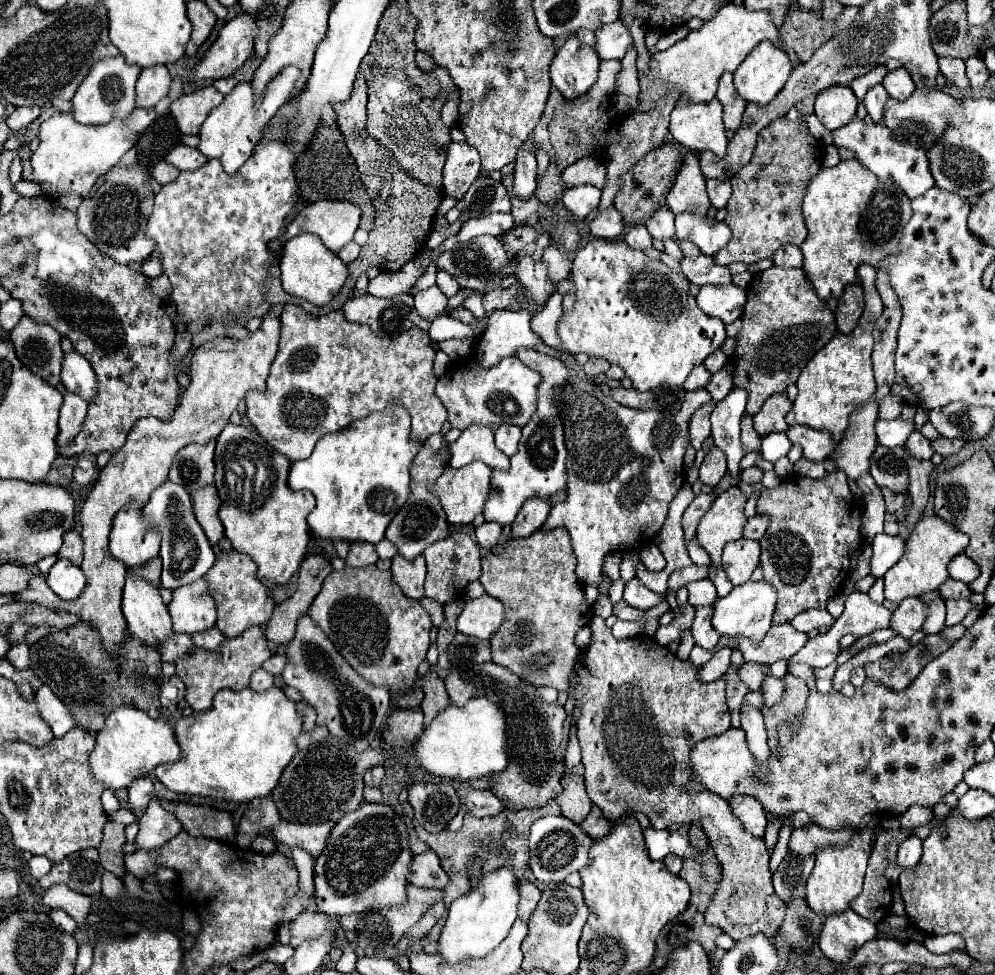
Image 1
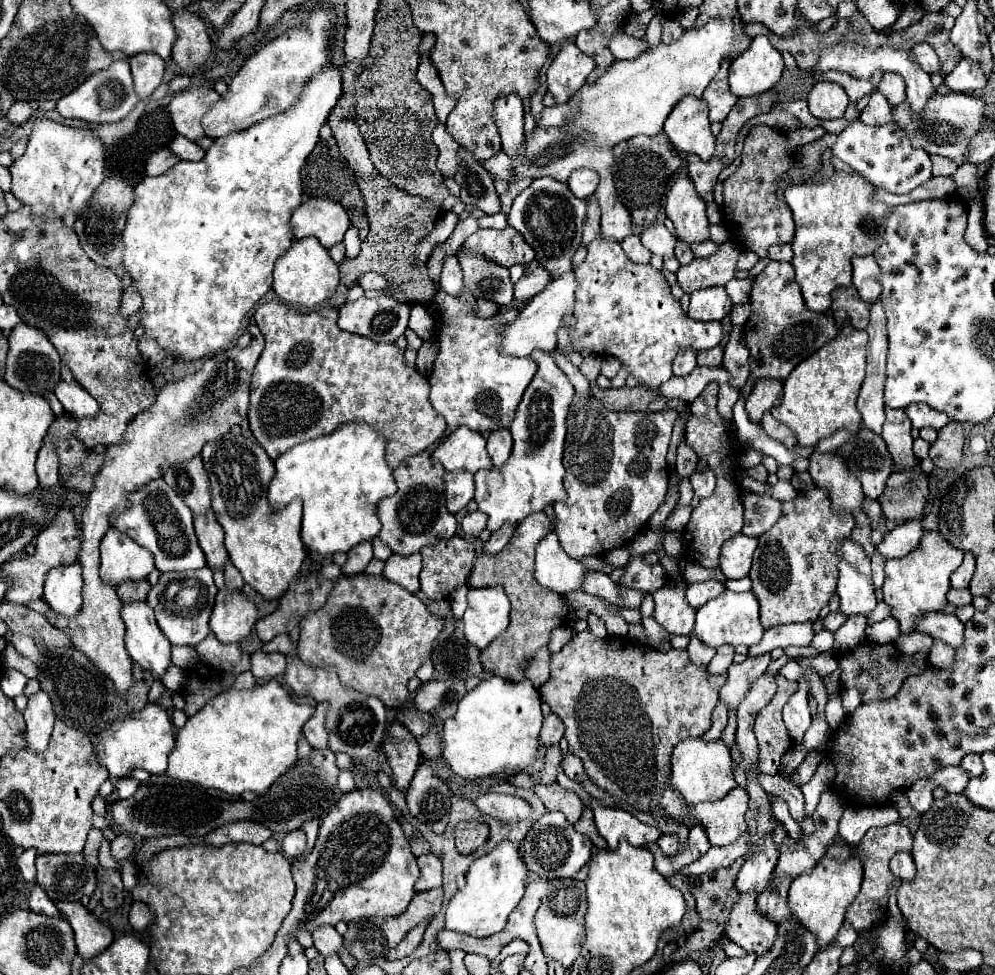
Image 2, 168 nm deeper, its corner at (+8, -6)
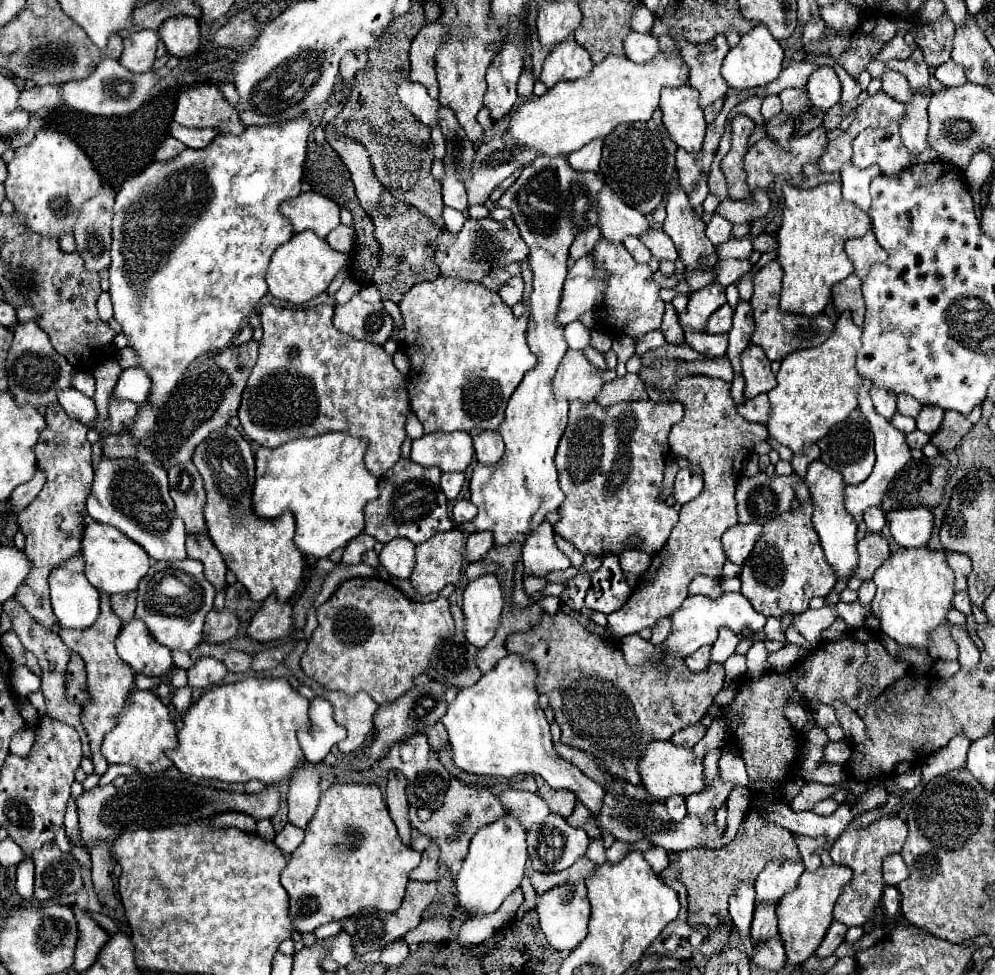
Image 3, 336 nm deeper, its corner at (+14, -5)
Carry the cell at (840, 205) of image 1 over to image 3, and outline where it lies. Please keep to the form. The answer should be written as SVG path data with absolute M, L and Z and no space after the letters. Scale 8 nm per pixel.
M821 183L813 189L783 185L785 207L777 233L777 261L783 269L779 309L787 313L815 317L831 301L831 287L853 273L853 263L845 255L845 241L861 237L869 229L869 215L855 203L841 197L841 183Z

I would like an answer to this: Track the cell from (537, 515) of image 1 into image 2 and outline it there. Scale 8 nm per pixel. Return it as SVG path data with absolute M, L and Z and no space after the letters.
M505 522L497 532L493 532L493 534L491 534L489 542L485 542L485 544L483 544L483 550L485 550L485 552L491 552L491 554L501 552L501 550L507 546L507 542L511 540L511 536L513 536L515 528L517 528L515 524Z

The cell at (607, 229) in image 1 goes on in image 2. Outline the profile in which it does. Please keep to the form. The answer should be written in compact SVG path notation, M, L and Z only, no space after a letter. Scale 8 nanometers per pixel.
M601 172L600 182L594 195L597 197L601 212L601 236L603 238L613 238L613 240L623 240L625 236L633 234L633 224L627 208L621 204L615 192L613 176L611 172Z

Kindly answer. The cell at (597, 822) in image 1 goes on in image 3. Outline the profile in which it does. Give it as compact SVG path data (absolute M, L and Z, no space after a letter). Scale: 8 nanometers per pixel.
M577 803L573 815L567 819L567 823L573 825L573 827L579 827L579 829L585 829L585 833L587 833L591 839L599 839L599 837L601 837L601 831L599 831L599 827L595 825L595 819L591 817L589 809L585 809L585 805L579 805L579 803Z

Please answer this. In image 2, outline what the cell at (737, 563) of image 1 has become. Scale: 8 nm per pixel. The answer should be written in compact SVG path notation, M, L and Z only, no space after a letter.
M737 534L723 544L719 568L727 580L739 580L749 574L755 548L757 548L757 538L749 538L745 534Z

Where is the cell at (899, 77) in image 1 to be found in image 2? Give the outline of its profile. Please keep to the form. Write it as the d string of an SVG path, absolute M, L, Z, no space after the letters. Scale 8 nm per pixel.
M895 72L883 74L877 90L883 92L883 96L887 98L887 102L891 102L891 106L897 106L897 104L901 104L905 100L905 82Z

